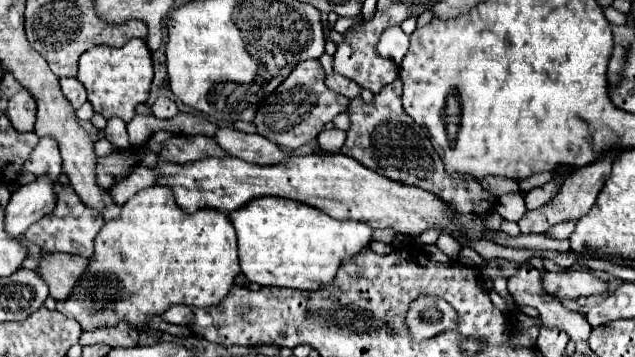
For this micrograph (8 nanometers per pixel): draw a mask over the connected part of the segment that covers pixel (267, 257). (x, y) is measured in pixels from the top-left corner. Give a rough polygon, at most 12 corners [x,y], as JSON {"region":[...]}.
{"region":[[303,202],[231,212],[241,272],[315,290],[373,230]]}

